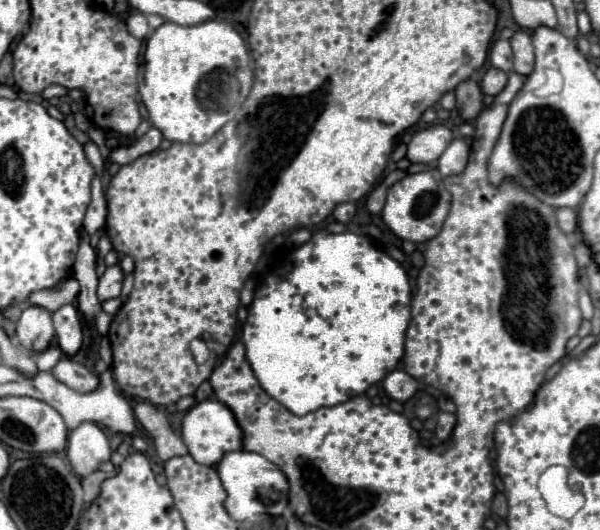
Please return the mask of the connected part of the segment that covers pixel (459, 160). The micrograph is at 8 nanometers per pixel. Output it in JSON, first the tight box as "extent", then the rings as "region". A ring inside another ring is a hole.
{"extent":[437,138,469,176],"region":[[[455,138],[437,160],[437,170],[441,172],[441,176],[459,174],[467,164],[467,156],[469,156],[469,144],[463,138]]]}

